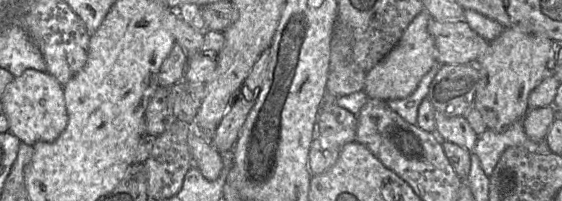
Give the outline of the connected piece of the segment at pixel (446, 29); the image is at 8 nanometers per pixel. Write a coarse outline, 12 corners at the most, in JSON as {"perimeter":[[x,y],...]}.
{"perimeter":[[431,18],[440,64],[478,63],[489,42],[465,20]]}

